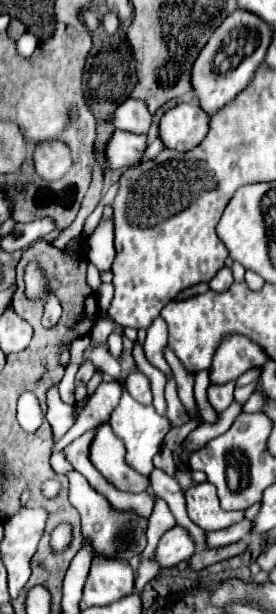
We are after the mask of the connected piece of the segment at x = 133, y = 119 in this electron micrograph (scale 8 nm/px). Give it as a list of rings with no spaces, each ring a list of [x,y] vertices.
[[[126,100],[122,106],[118,106],[112,124],[116,130],[126,130],[134,134],[146,134],[150,128],[152,116],[144,102],[140,100]]]

